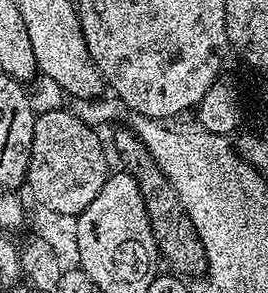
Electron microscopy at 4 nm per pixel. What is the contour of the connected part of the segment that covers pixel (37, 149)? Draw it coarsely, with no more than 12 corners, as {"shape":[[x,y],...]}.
{"shape":[[72,108],[37,113],[27,189],[76,219],[111,166]]}

